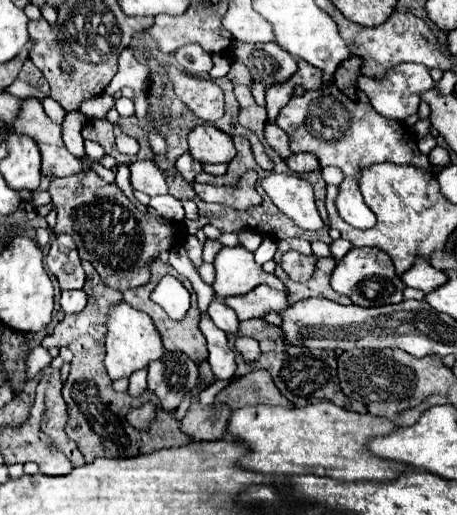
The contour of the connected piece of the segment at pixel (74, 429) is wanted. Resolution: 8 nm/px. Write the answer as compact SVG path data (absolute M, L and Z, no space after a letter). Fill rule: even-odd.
M82 261L82 267L86 271L86 283L84 283L84 293L88 295L88 303L84 311L72 317L64 317L62 323L56 325L52 335L46 335L42 339L44 347L62 347L66 345L72 353L72 367L70 375L64 383L62 397L68 403L68 425L66 433L72 437L82 455L86 457L86 463L92 463L96 457L134 457L142 453L152 453L162 447L174 447L174 445L186 445L190 441L188 435L182 433L180 421L176 419L176 411L166 411L158 409L156 421L152 423L150 429L146 431L136 431L134 427L128 425L126 421L126 411L128 407L142 405L146 397L132 397L128 391L126 393L116 393L112 389L112 379L108 377L104 369L104 335L106 335L106 313L108 307L116 301L122 301L122 293L116 289L106 287L96 269L88 263Z

